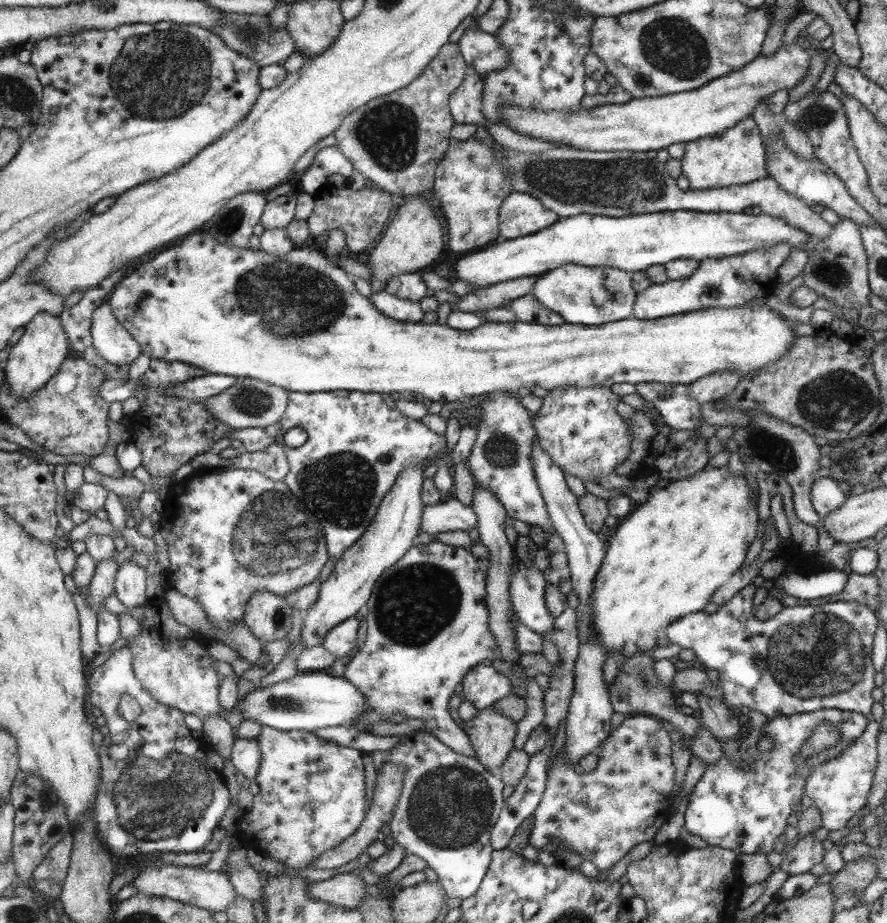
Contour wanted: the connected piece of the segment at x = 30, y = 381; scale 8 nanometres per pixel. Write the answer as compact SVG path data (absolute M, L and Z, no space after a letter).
M49 312L37 314L27 326L23 336L17 340L15 346L11 346L9 354L3 354L3 372L5 380L11 386L11 394L15 398L31 398L31 394L37 394L61 368L61 364L67 360L67 334L63 330L63 322L59 316L53 316Z

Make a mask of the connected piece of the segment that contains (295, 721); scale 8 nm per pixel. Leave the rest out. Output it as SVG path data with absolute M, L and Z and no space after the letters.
M329 670L309 674L297 672L295 678L283 680L269 688L255 688L241 704L237 702L237 706L241 706L245 720L253 720L263 728L275 728L283 732L313 732L327 726L351 726L365 714L365 698L359 688L351 686L343 678L331 676Z

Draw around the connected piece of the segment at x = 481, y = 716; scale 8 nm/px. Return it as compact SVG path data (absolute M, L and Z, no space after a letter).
M493 706L475 712L461 728L477 754L477 762L481 762L485 770L499 768L505 762L517 736L517 724Z

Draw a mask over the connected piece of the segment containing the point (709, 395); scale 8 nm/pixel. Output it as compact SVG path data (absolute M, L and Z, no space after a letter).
M717 372L709 374L707 378L699 378L693 384L689 384L689 398L693 398L699 406L711 404L715 400L723 400L733 392L733 388L739 384L743 374L739 372Z

